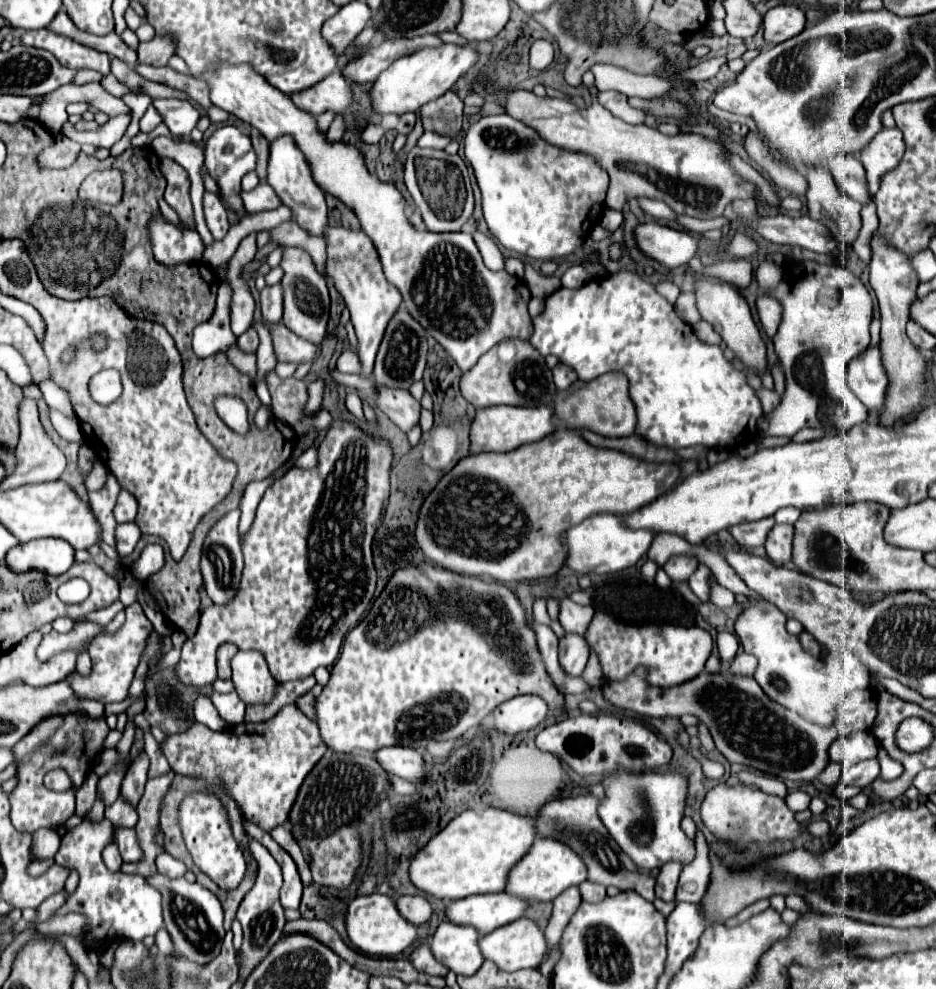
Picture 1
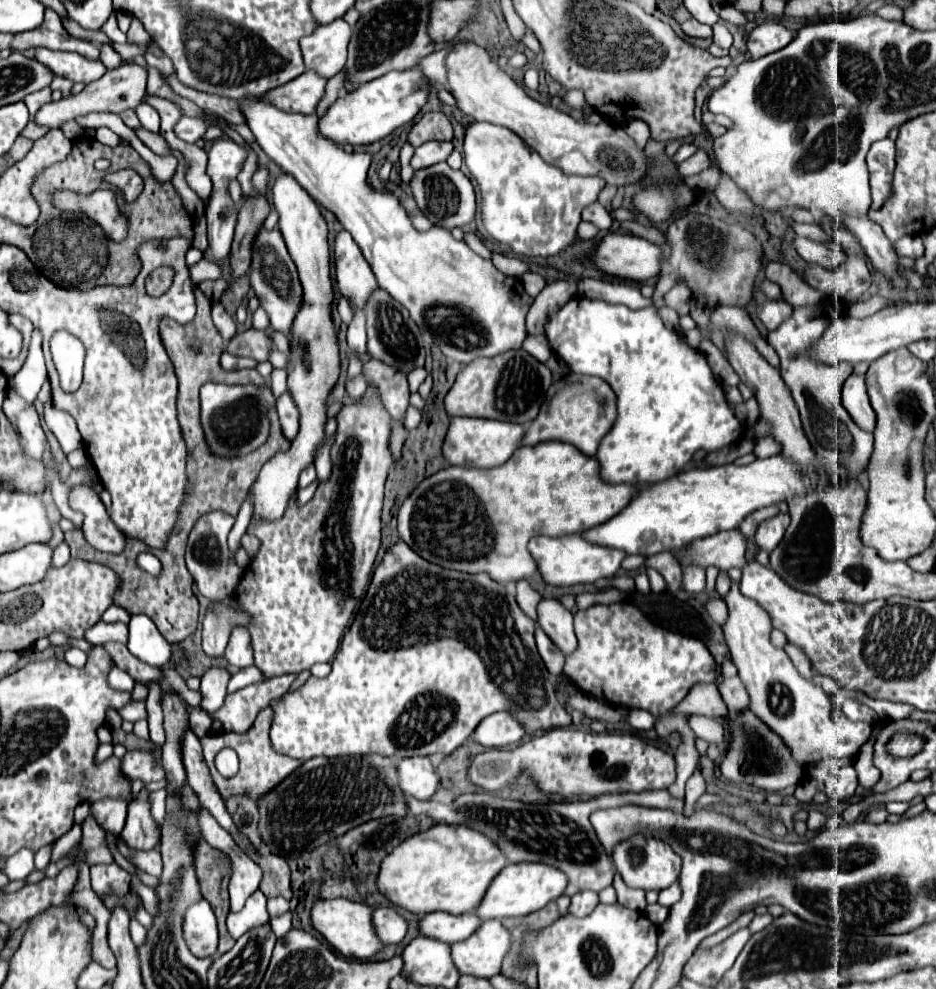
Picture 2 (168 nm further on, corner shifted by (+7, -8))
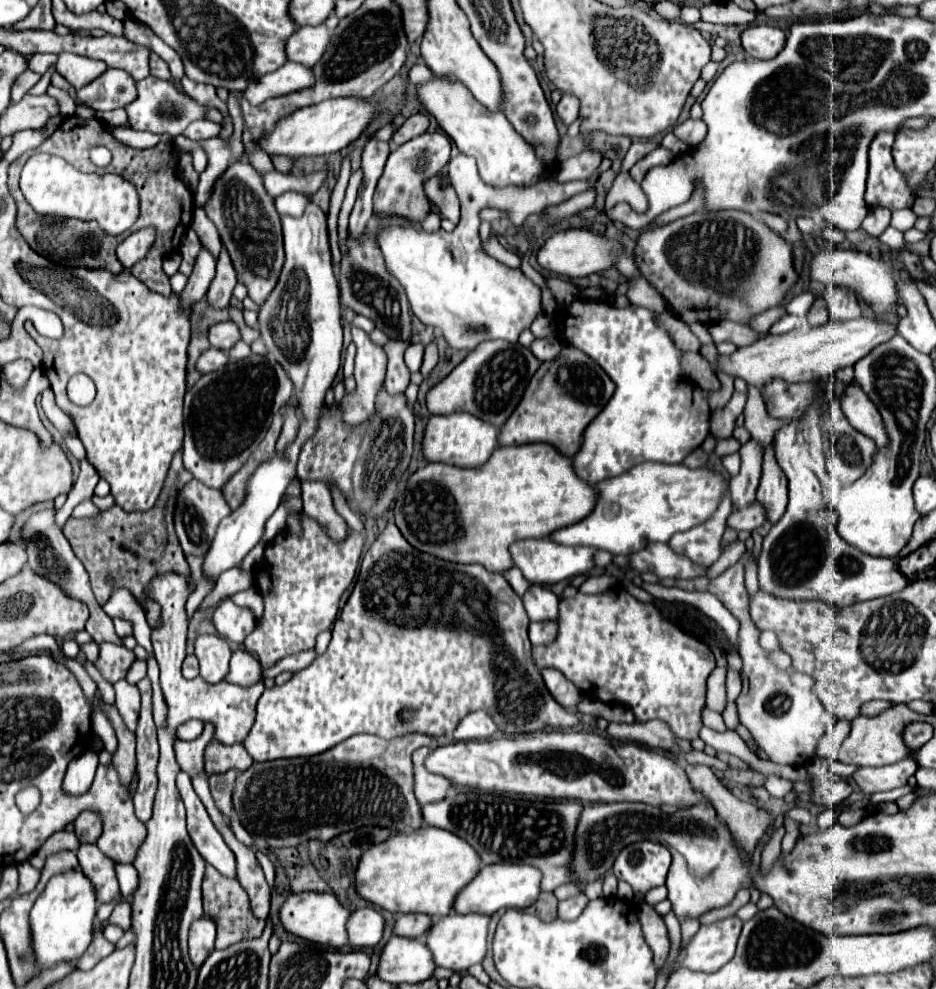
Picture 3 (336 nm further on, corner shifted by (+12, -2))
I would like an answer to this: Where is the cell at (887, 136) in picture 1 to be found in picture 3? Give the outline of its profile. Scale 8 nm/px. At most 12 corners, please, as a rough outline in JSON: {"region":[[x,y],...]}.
{"region":[[894,132],[870,146],[866,204],[912,208],[914,194],[894,166]]}

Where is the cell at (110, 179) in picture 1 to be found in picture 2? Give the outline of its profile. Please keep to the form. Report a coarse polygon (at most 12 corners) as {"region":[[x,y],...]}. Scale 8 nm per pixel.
{"region":[[133,170],[105,174],[103,182],[117,186],[125,202],[133,202]]}

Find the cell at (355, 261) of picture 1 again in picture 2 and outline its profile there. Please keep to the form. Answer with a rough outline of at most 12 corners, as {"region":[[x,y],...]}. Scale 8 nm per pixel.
{"region":[[347,230],[335,236],[337,290],[353,310],[377,280]]}

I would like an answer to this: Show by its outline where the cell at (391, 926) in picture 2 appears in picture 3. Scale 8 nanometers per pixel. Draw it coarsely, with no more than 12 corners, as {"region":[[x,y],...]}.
{"region":[[366,906],[348,918],[352,948],[376,946],[384,918]]}

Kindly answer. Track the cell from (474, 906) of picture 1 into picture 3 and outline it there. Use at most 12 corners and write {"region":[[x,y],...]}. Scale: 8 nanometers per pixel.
{"region":[[402,914],[392,932],[404,938],[420,938],[432,918],[426,914]]}

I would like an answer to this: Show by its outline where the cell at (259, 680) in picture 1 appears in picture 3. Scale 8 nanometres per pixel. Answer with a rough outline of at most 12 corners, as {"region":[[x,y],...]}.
{"region":[[230,598],[218,604],[216,632],[234,644],[256,628],[252,610]]}

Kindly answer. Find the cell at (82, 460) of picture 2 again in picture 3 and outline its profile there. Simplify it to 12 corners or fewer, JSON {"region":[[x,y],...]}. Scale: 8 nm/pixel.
{"region":[[82,460],[80,476],[66,504],[58,510],[58,524],[70,518],[76,504],[92,498],[98,474]]}

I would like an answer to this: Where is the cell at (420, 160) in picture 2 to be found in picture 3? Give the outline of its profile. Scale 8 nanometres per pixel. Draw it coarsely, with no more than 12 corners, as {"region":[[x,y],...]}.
{"region":[[426,132],[390,152],[376,216],[422,222],[424,182],[450,160],[450,138]]}

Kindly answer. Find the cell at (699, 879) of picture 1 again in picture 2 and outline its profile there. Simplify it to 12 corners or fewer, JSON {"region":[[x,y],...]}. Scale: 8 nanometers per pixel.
{"region":[[679,882],[659,892],[659,904],[671,908],[681,900]]}

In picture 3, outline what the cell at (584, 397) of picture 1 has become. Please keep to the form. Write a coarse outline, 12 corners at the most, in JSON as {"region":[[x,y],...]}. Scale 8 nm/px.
{"region":[[564,344],[498,446],[546,442],[570,458],[614,394],[610,376]]}

